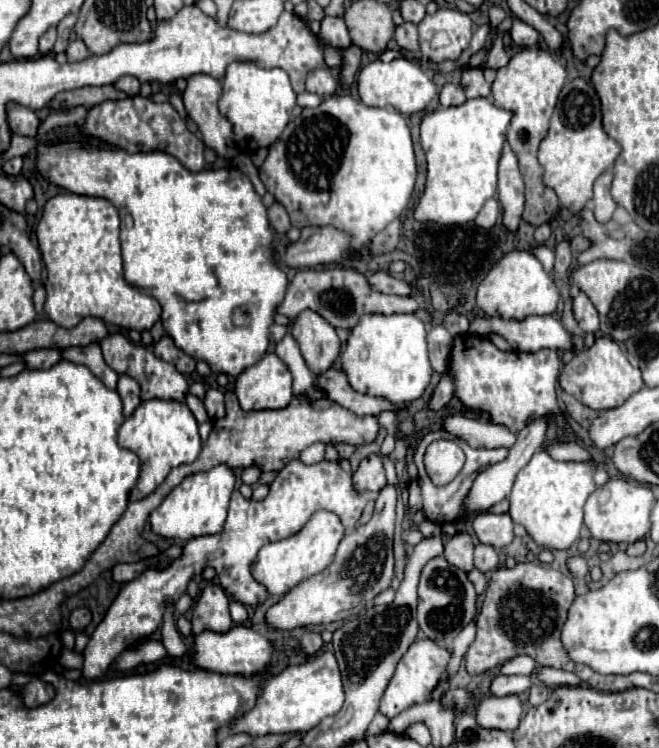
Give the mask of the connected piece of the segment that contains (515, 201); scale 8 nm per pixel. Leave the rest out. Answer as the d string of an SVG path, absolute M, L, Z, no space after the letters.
M504 144L504 152L498 168L498 202L502 206L502 222L510 232L518 230L524 210L524 182L516 164L516 156L508 144Z

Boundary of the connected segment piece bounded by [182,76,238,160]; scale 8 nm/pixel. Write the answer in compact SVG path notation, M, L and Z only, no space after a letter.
M196 76L188 78L188 86L184 90L184 106L188 116L198 124L202 132L204 144L210 146L216 154L224 158L234 158L234 140L232 140L232 124L224 120L216 108L222 92L222 84L216 78Z

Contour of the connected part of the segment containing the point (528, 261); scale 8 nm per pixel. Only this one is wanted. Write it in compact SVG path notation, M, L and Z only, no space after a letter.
M514 250L506 254L498 264L492 266L492 270L486 274L486 278L478 284L476 304L486 316L504 316L504 318L516 318L524 320L534 314L552 314L556 310L556 304L560 300L560 292L554 286L554 280L550 274L544 272L542 264L532 256L528 250Z

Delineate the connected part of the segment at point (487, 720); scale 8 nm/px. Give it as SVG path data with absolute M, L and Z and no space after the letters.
M484 696L476 708L476 724L482 728L514 730L520 724L522 704L516 696Z

